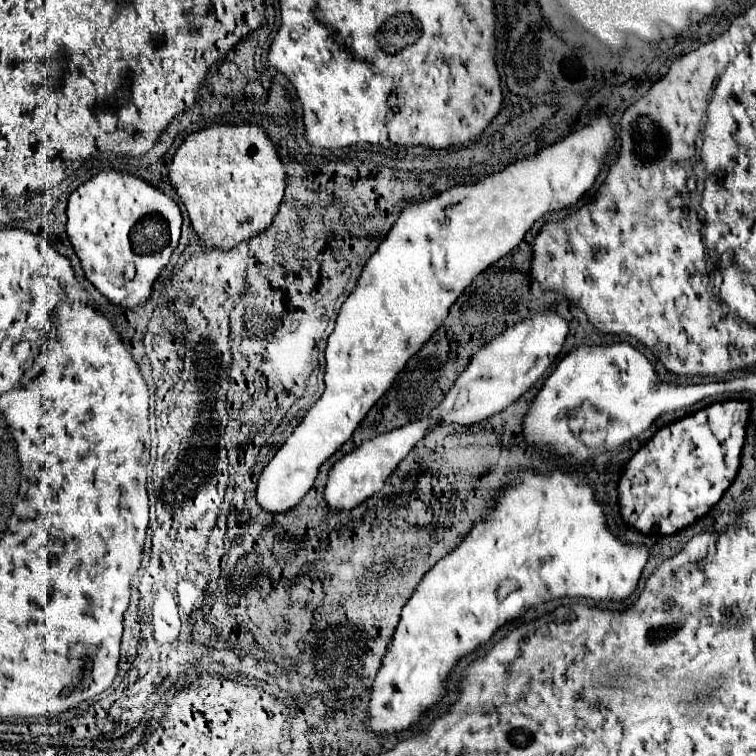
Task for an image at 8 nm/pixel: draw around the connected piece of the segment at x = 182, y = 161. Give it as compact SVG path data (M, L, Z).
M213 124L185 138L181 148L175 152L169 180L187 208L191 228L199 236L199 242L221 250L231 250L235 244L245 242L271 226L285 190L285 168L273 142L267 138L261 126Z

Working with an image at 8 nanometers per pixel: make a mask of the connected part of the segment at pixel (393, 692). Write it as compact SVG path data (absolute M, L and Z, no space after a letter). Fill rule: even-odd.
M559 470L549 476L521 472L513 480L513 486L501 494L499 504L493 508L489 518L475 524L471 534L423 576L413 596L403 606L397 630L387 646L387 654L371 688L365 730L375 736L383 736L405 732L419 724L421 718L447 696L447 682L455 664L479 646L487 644L501 626L523 616L533 606L563 596L591 598L595 602L627 600L637 590L647 558L647 548L623 544L609 532L603 508L597 504L595 492L581 474L563 474ZM505 578L519 580L523 608L505 608L505 602L497 600L495 590Z

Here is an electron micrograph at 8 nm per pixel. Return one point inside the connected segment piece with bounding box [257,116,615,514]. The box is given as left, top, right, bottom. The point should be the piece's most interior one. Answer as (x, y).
(435, 250)

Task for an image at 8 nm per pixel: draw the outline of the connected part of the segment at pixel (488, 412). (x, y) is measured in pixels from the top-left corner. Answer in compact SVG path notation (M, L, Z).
M555 312L535 314L487 342L455 380L455 386L437 406L441 422L471 426L505 410L519 400L553 364L567 338L567 322Z

